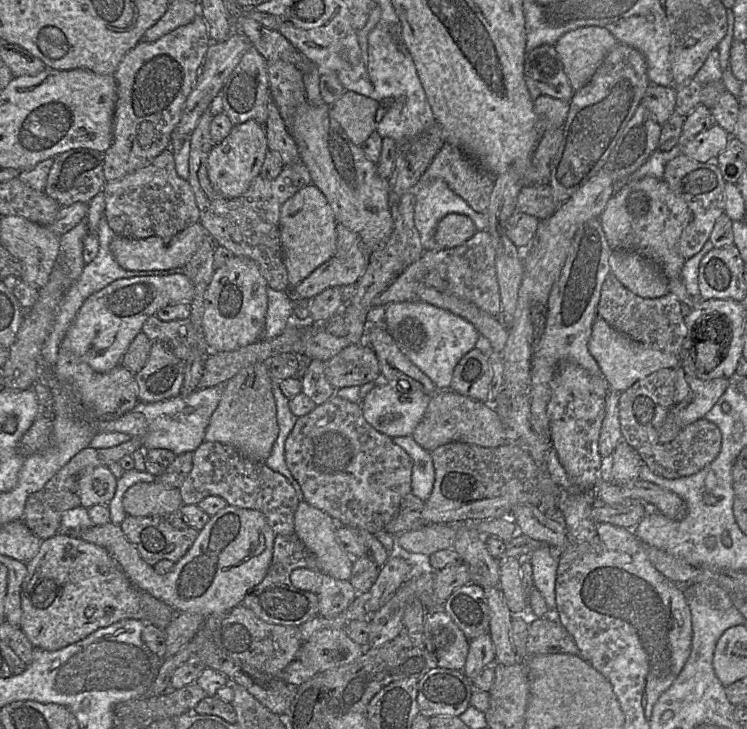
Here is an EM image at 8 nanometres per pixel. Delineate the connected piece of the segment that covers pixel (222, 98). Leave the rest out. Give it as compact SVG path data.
M251 47L226 79L217 95L214 110L224 113L233 125L240 125L248 120L255 120L264 126L271 101L273 99L268 80L267 61L255 48Z

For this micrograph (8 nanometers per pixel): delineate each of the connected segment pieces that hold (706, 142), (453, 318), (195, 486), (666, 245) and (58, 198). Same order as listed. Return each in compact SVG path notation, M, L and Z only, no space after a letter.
M716 123L691 141L681 144L680 153L701 163L713 162L725 150L730 137L731 135Z
M423 301L390 303L383 308L382 318L383 326L393 338L407 318L415 319L423 325L427 333L425 347L421 351L407 352L405 355L433 381L438 390L450 389L455 366L466 353L475 348L480 335L477 329L464 318Z
M204 441L193 454L192 469L179 488L184 505L197 505L208 496L219 496L230 506L262 512L276 536L294 533L294 515L299 500L282 474L271 470L265 463L245 458L232 446L219 442Z
M645 177L629 182L615 192L607 202L599 220L612 250L632 251L646 257L656 264L664 277L670 281L681 278L685 259L678 253L678 241L691 218L692 213L687 203L677 196L663 179Z
M77 148L61 153L53 159L43 192L61 207L76 202L88 204L94 196L102 191L106 183L103 175L103 165L104 154L96 150Z

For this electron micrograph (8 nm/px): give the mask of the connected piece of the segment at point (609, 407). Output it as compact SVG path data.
M610 389L605 400L605 416L599 436L599 452L605 461L623 439L619 419L620 394L621 392Z

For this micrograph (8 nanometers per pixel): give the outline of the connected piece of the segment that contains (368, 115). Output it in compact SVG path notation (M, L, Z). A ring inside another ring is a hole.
M345 91L330 107L334 119L353 144L360 146L375 131L378 101Z

